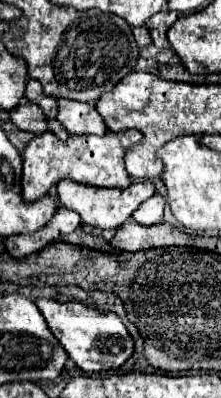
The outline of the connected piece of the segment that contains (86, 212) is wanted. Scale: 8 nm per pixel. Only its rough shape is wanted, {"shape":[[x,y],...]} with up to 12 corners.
{"shape":[[59,180],[59,204],[91,228],[119,228],[155,194],[151,180],[95,188]]}

